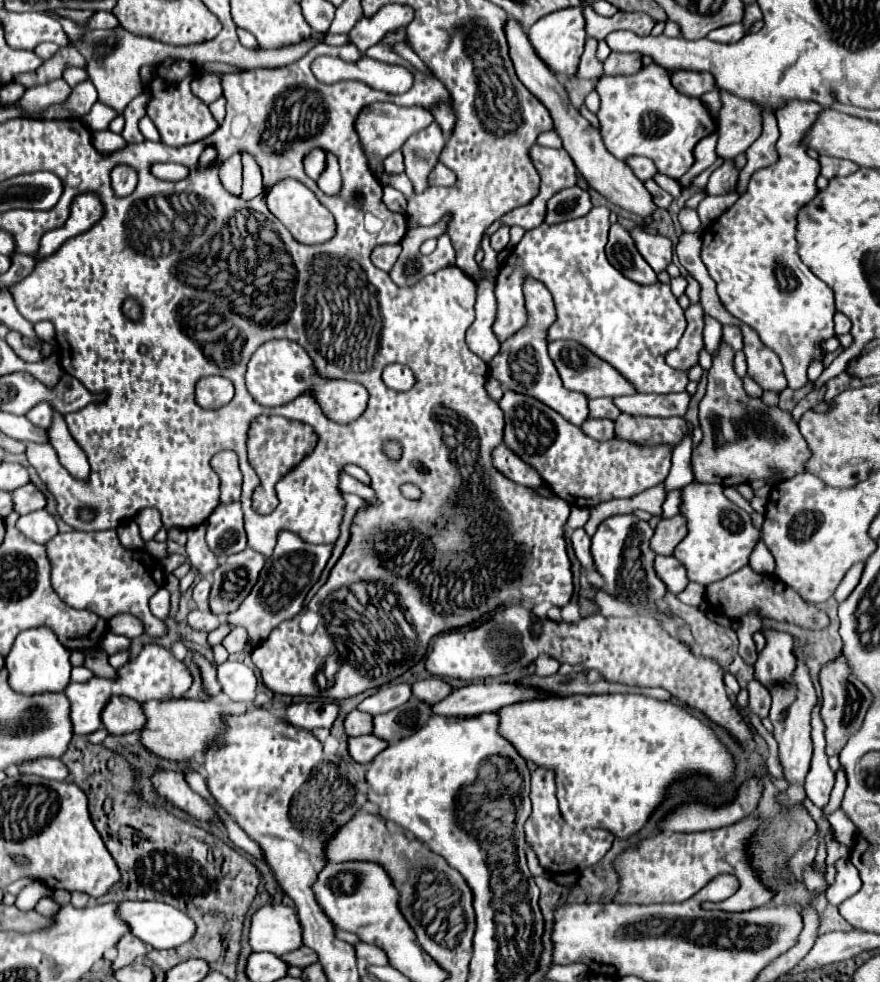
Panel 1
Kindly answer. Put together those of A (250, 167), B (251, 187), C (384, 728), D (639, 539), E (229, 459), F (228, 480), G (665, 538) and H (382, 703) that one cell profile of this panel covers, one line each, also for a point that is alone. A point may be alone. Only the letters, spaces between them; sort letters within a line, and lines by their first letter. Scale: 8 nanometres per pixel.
A B
C
D
E F
G
H

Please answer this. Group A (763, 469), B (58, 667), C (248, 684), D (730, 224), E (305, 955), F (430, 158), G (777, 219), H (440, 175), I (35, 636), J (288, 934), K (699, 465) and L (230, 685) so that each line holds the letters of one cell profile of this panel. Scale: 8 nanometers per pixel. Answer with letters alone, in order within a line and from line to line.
A K
B I
C L
D G
E
F
H
J

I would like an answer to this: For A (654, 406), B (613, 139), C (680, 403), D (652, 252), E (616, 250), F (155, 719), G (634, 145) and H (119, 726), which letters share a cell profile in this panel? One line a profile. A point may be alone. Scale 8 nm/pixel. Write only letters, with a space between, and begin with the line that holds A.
A C
B G
D
E
F
H

